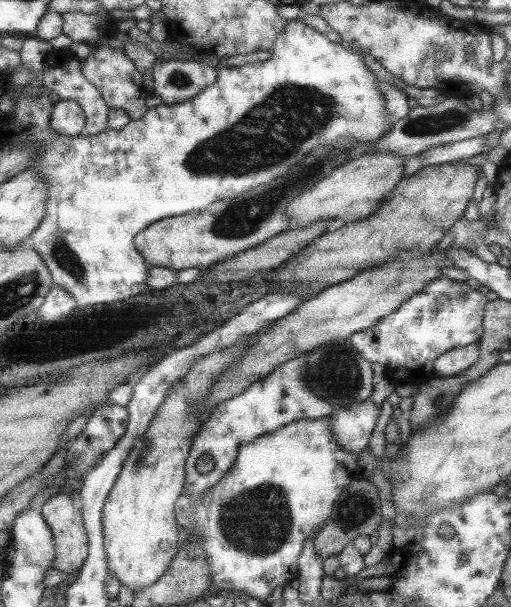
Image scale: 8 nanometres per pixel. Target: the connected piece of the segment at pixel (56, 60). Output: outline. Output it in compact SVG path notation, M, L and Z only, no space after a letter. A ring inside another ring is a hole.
M53 49L46 62L45 85L52 89L61 100L75 100L81 103L86 111L87 125L81 136L94 136L110 128L110 113L112 107L107 103L101 89L93 85L87 76L83 74L83 61L76 59L75 55L67 49Z

